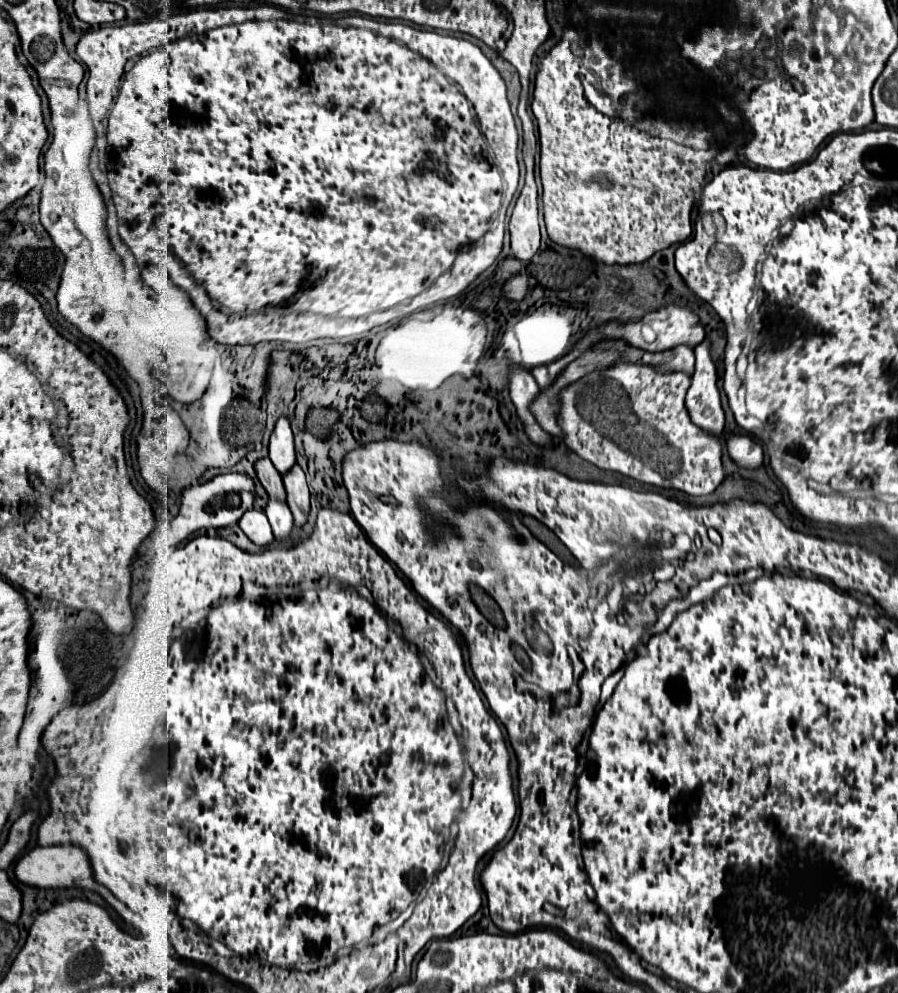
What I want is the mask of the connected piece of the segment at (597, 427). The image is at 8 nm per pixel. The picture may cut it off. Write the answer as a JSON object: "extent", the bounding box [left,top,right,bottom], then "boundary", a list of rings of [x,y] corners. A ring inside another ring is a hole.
{"extent":[559,362,725,496],"boundary":[[[629,362],[593,372],[585,380],[565,388],[561,394],[559,424],[565,432],[563,442],[583,460],[593,462],[603,470],[621,472],[639,482],[659,488],[675,488],[691,496],[711,494],[725,478],[721,466],[721,442],[719,438],[693,426],[685,408],[685,394],[689,386],[691,378],[687,374],[659,374],[651,370],[651,366]]]}

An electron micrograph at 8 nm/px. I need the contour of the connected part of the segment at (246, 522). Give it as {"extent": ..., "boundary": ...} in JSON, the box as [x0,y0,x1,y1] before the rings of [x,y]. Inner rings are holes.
{"extent":[239,510,273,546],"boundary":[[[247,510],[239,520],[241,530],[247,534],[247,538],[257,546],[267,546],[273,542],[273,532],[269,526],[269,520],[259,510]]]}

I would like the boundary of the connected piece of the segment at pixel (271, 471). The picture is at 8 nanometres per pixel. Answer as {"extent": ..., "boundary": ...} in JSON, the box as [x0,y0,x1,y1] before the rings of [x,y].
{"extent":[255,458,285,502],"boundary":[[[261,458],[255,464],[255,472],[257,472],[259,482],[267,490],[267,494],[271,498],[277,498],[277,500],[285,502],[285,488],[283,488],[283,482],[281,482],[281,474],[275,470],[275,466],[271,464],[271,460],[269,458]]]}

